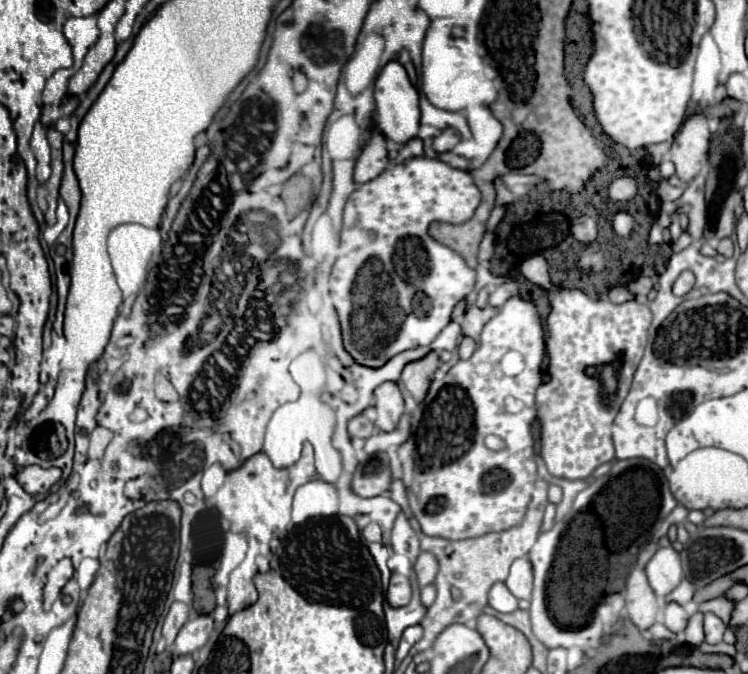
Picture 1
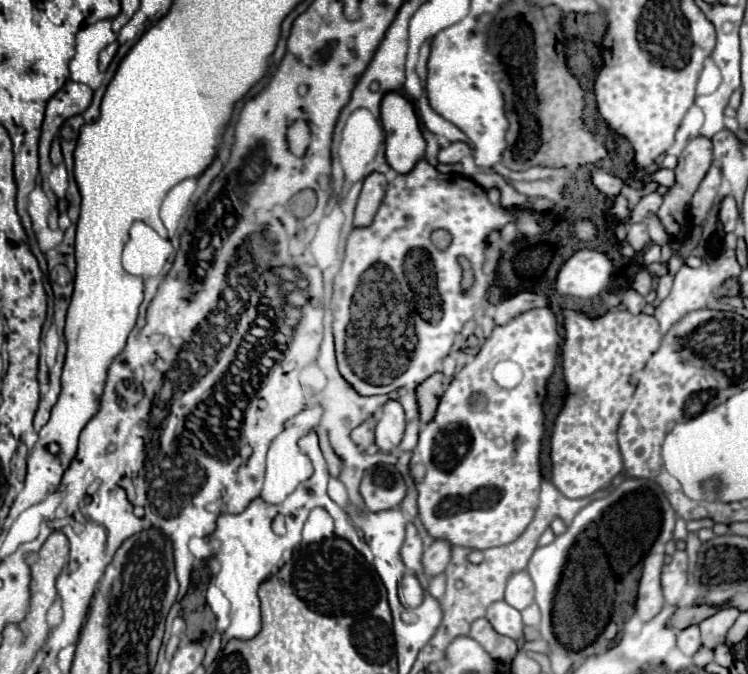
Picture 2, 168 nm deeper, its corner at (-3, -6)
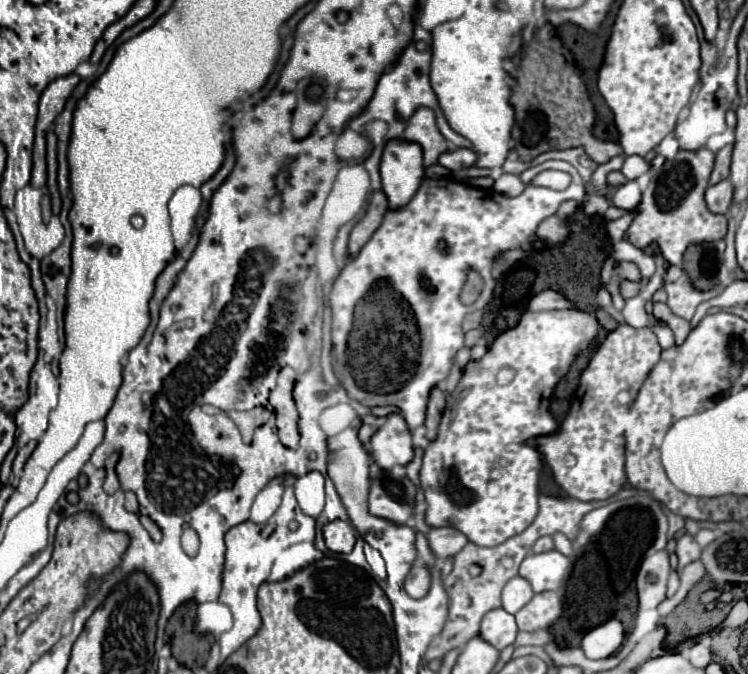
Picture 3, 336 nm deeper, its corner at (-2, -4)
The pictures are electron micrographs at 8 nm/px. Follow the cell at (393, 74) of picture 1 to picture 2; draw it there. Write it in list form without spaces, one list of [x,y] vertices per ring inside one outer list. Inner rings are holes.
[[[390,92],[384,96],[382,100],[382,126],[384,126],[384,132],[386,132],[386,162],[390,164],[390,168],[398,174],[408,174],[418,160],[424,158],[424,136],[420,136],[420,126],[418,126],[418,120],[416,120],[416,114],[414,114],[414,106],[398,92]]]

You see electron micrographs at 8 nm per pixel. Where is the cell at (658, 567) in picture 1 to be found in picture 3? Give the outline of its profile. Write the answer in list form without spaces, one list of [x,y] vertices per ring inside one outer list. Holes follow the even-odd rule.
[[[685,534],[685,536],[681,536],[681,538],[677,540],[675,554],[677,554],[677,558],[679,558],[677,570],[683,570],[689,562],[693,562],[693,560],[697,560],[697,558],[701,556],[701,548],[699,548],[699,544],[695,542],[693,536]]]

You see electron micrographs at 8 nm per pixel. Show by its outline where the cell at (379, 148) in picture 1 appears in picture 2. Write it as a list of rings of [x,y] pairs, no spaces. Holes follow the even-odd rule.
[[[378,172],[370,174],[364,180],[364,186],[362,186],[362,192],[360,192],[360,198],[358,198],[358,204],[356,204],[356,216],[354,216],[354,226],[356,228],[372,224],[384,194],[386,194],[384,174],[378,174]]]

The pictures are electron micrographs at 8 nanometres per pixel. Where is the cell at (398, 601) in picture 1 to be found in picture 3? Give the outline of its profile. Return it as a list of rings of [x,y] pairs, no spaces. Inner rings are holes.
[[[413,566],[405,578],[405,592],[411,598],[423,598],[429,590],[429,582],[431,578],[429,578],[427,566]]]

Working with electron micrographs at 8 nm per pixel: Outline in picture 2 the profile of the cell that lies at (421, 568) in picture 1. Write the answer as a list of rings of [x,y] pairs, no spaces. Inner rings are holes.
[[[434,540],[426,550],[424,550],[424,570],[428,578],[434,578],[436,574],[442,574],[450,562],[452,556],[452,544],[448,540]]]

